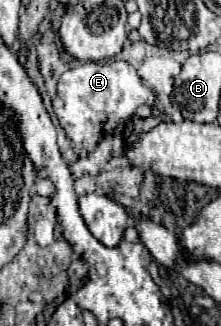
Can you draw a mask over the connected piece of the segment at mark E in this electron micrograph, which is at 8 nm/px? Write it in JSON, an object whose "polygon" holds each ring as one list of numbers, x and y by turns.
{"polygon":[[103,60,103,62,85,62,67,70,57,84,57,96,53,100,53,112,75,142,75,146,87,154,97,148,101,136,113,132,115,126,131,118,131,114,141,104,153,106,155,94,143,86,137,70,125,60]]}

